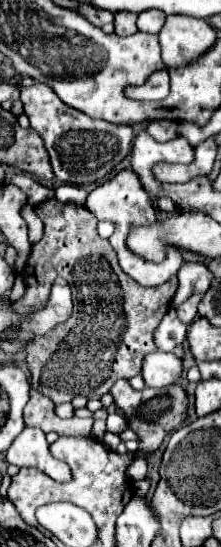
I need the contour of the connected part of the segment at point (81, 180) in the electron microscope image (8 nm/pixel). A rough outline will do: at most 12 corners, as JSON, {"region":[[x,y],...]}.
{"region":[[21,88],[31,128],[65,184],[91,184],[131,152],[133,128]]}

